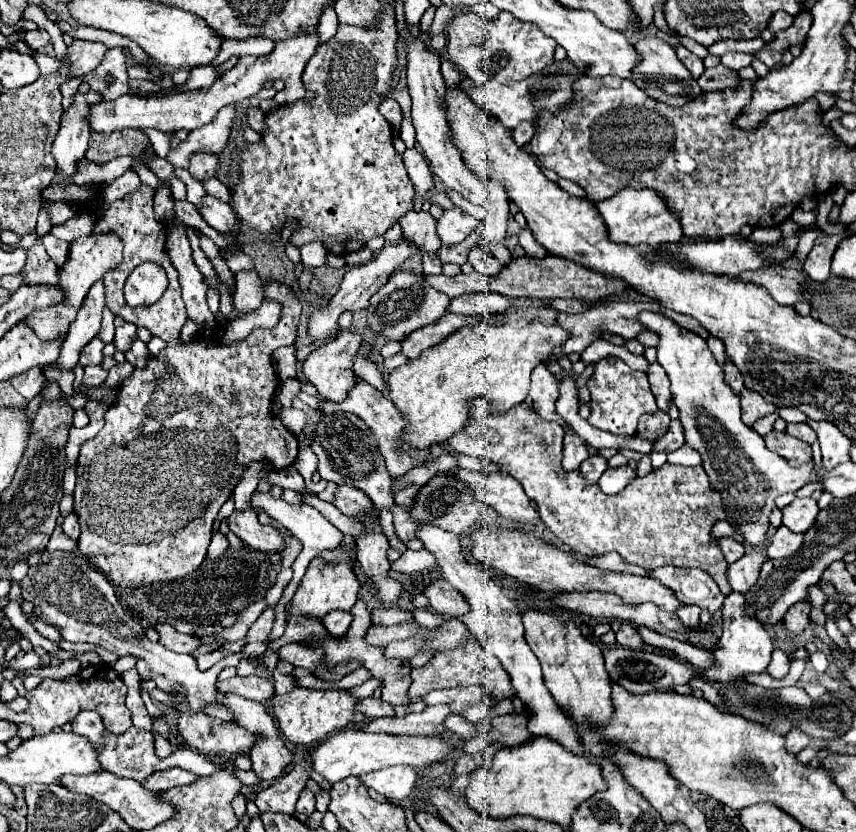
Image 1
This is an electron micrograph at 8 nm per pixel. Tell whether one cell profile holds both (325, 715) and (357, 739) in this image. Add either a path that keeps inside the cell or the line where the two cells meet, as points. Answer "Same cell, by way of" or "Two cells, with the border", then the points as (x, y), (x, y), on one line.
Two cells, with the border (306, 750), (309, 749), (312, 745), (315, 745), (317, 742), (323, 741), (327, 736), (330, 736), (332, 733), (341, 731), (342, 729), (361, 727)

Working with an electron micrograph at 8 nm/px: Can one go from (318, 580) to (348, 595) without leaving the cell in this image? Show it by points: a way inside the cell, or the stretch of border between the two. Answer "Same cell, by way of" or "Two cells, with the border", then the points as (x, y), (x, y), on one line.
Same cell, by way of (349, 590)

